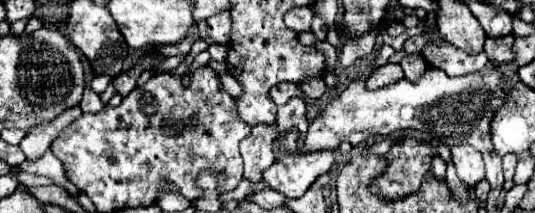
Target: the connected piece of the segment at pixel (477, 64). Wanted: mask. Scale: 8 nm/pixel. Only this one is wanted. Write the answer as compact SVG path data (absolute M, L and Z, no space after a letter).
M429 31L427 33L429 45L421 51L425 61L433 67L443 69L447 75L465 75L465 73L477 73L481 71L489 61L485 51L479 55L469 55L455 45L449 45L441 39L439 33Z

